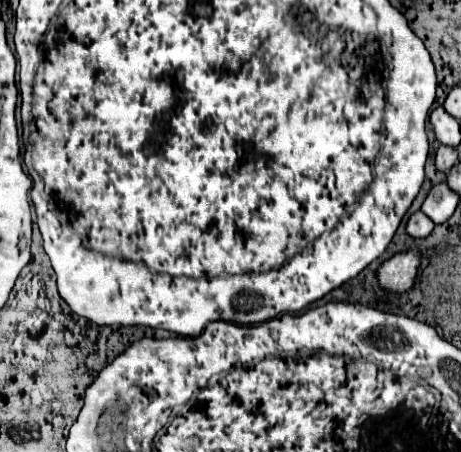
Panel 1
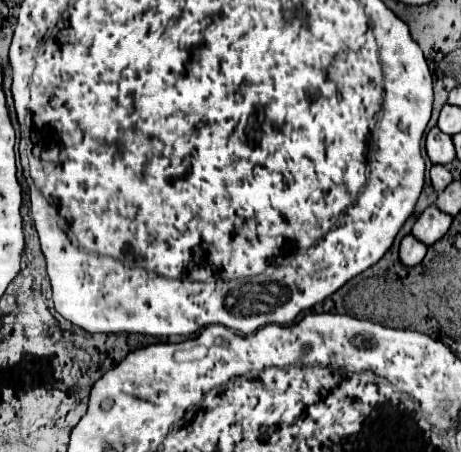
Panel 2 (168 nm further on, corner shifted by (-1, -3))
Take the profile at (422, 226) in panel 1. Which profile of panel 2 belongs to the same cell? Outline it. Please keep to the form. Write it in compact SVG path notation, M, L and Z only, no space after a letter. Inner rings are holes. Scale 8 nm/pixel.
M407 234L403 240L401 240L401 248L399 248L399 256L401 256L401 262L405 266L415 266L423 260L427 252L427 246L417 240L413 234Z

